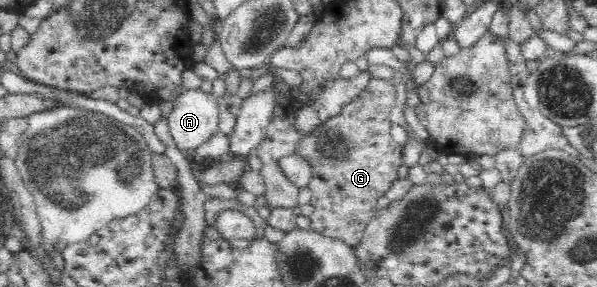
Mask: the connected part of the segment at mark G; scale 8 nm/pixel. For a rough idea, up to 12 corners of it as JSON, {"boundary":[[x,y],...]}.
{"boundary":[[396,87],[301,136],[309,231],[357,247],[399,179]]}

